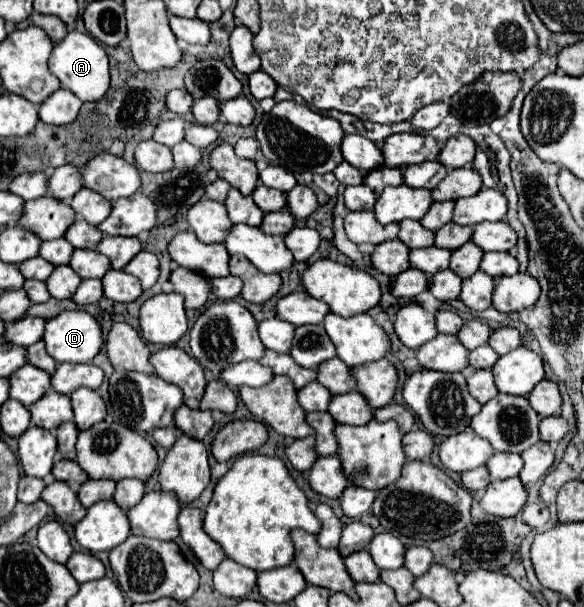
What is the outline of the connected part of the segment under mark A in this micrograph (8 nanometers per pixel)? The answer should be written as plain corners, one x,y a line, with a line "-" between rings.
78,30
68,32
66,38
54,46
52,56
48,60
48,68
56,78
60,78
62,88
74,92
82,102
96,102
110,88
108,56
104,48
90,34
82,34

